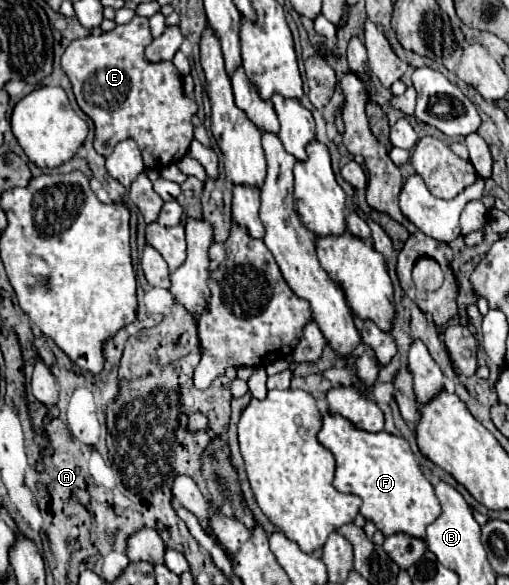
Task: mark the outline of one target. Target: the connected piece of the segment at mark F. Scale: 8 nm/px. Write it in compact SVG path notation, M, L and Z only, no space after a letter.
M325 411L323 427L317 439L333 453L337 461L333 487L341 493L361 497L361 515L367 521L375 523L385 537L405 533L423 539L425 527L441 515L441 505L435 497L433 485L425 479L409 443L403 437L395 437L385 431L359 431L345 417L333 417Z

